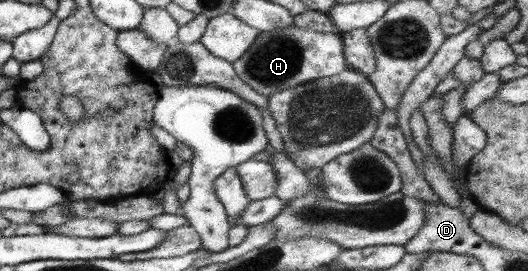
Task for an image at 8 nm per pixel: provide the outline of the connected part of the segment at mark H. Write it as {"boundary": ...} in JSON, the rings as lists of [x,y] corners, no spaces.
{"boundary":[[[291,25],[285,29],[258,33],[250,48],[231,66],[241,82],[257,94],[269,98],[269,95],[281,89],[293,88],[301,82],[340,74],[347,67],[342,50],[341,35],[336,30],[321,33]]]}

